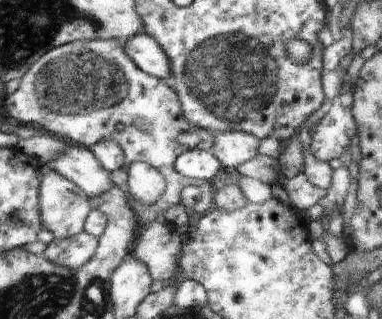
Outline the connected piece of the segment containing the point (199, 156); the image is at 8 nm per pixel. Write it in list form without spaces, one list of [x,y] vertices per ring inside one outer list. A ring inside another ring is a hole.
[[[202,148],[185,149],[175,161],[175,170],[187,178],[197,180],[210,180],[224,173],[220,160],[214,155],[212,149],[203,150]]]

